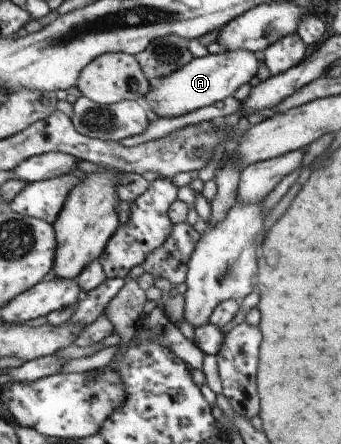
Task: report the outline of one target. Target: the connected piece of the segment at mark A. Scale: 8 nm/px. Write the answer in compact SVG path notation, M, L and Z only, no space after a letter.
M225 51L220 54L207 54L202 58L195 58L184 68L178 69L170 76L162 78L160 84L151 87L143 97L143 103L156 117L181 117L193 113L201 107L223 102L229 95L233 95L241 85L249 83L257 77L261 62L258 54L250 51Z

